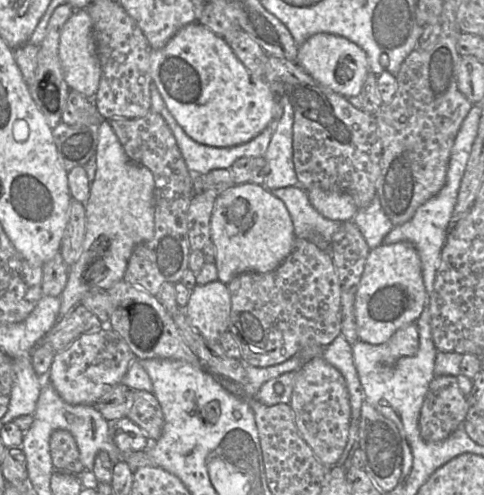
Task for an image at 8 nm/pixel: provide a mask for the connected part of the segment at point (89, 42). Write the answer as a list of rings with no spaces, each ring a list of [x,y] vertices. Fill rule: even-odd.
[[[86,9],[74,10],[64,24],[60,34],[58,54],[64,79],[70,90],[80,93],[87,99],[93,99],[100,82],[101,66],[92,36],[92,21]]]

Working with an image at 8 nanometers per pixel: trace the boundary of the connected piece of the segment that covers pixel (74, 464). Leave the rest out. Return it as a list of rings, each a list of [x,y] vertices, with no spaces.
[[[55,430],[51,434],[50,454],[55,471],[78,476],[86,470],[76,441],[67,430]]]

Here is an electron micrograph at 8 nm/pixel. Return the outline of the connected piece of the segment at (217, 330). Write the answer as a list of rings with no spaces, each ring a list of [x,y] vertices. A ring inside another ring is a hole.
[[[219,280],[197,285],[184,308],[191,326],[209,341],[217,341],[228,331],[231,296],[228,284]]]

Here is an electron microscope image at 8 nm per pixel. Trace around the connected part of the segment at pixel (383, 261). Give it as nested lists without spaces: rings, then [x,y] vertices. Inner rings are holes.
[[[410,242],[381,244],[369,250],[354,304],[360,341],[375,345],[386,343],[398,329],[417,321],[425,302],[421,261]]]

